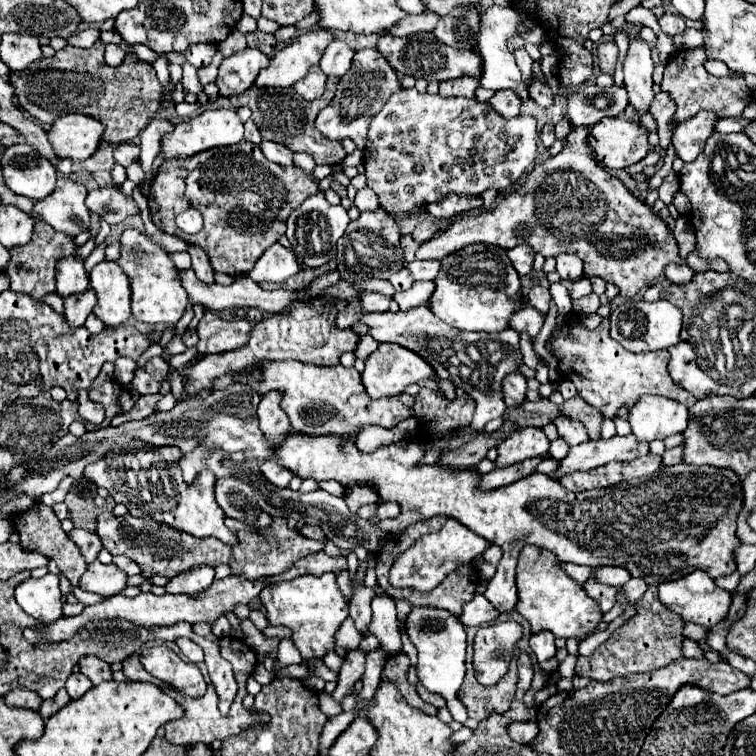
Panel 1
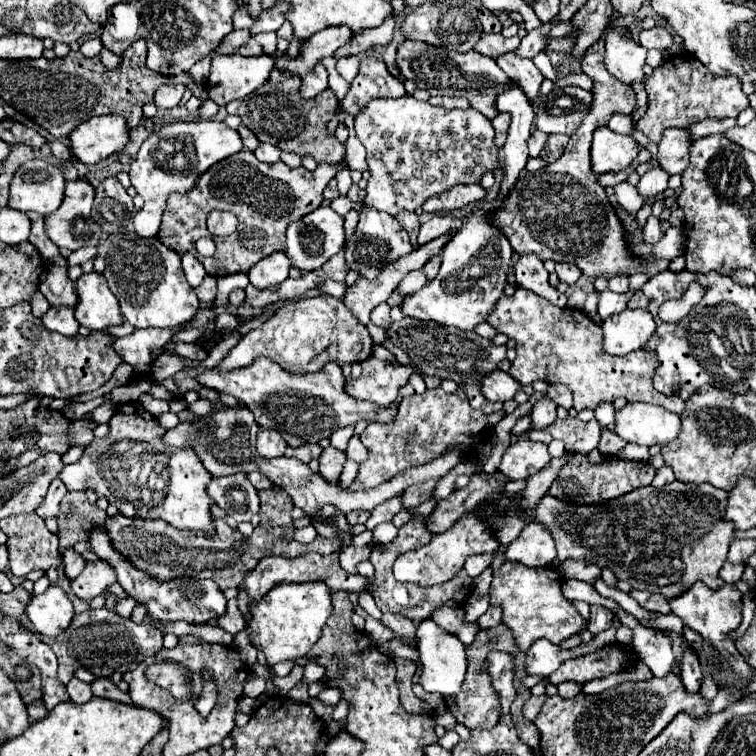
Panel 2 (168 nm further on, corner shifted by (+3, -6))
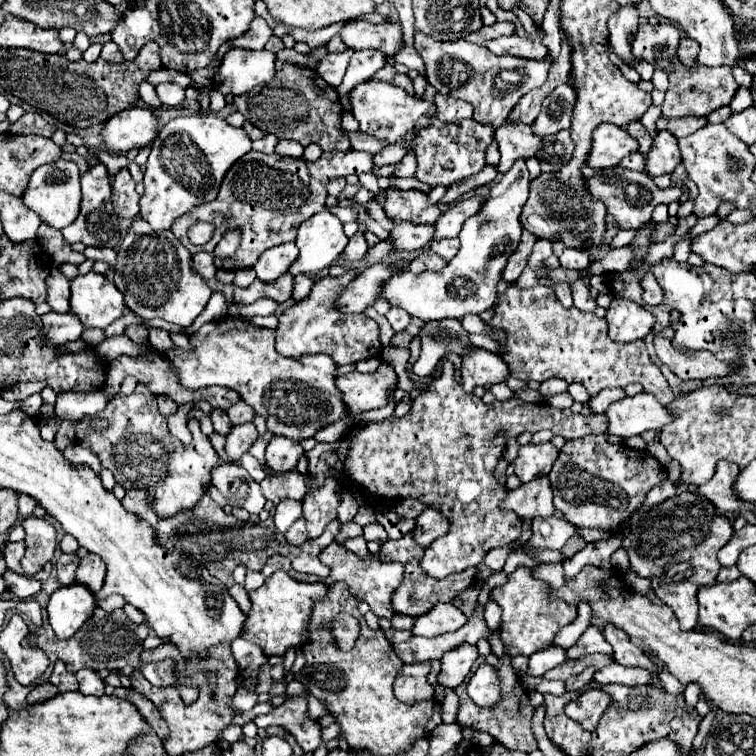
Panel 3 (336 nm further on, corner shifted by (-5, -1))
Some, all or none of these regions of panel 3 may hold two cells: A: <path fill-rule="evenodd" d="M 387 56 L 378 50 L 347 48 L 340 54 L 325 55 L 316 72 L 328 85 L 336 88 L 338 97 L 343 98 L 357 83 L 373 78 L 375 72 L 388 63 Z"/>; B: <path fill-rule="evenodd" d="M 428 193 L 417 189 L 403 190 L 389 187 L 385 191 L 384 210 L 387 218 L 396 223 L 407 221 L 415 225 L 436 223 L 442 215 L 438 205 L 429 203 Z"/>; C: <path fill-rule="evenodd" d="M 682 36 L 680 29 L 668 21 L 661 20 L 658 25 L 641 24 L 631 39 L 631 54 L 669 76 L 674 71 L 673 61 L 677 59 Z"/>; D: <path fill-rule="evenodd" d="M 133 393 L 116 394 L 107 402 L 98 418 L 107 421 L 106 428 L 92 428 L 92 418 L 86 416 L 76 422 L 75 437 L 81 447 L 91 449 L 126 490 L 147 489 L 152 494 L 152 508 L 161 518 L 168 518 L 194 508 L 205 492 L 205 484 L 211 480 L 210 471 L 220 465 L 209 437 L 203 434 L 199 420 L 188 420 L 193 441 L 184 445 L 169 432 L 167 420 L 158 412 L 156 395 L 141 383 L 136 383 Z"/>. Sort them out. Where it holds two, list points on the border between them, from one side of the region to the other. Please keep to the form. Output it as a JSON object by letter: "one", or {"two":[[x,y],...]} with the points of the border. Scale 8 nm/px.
{"A":{"two":[[355,50],[350,56],[343,78],[337,88]]},"B":"one","C":"one","D":"one"}

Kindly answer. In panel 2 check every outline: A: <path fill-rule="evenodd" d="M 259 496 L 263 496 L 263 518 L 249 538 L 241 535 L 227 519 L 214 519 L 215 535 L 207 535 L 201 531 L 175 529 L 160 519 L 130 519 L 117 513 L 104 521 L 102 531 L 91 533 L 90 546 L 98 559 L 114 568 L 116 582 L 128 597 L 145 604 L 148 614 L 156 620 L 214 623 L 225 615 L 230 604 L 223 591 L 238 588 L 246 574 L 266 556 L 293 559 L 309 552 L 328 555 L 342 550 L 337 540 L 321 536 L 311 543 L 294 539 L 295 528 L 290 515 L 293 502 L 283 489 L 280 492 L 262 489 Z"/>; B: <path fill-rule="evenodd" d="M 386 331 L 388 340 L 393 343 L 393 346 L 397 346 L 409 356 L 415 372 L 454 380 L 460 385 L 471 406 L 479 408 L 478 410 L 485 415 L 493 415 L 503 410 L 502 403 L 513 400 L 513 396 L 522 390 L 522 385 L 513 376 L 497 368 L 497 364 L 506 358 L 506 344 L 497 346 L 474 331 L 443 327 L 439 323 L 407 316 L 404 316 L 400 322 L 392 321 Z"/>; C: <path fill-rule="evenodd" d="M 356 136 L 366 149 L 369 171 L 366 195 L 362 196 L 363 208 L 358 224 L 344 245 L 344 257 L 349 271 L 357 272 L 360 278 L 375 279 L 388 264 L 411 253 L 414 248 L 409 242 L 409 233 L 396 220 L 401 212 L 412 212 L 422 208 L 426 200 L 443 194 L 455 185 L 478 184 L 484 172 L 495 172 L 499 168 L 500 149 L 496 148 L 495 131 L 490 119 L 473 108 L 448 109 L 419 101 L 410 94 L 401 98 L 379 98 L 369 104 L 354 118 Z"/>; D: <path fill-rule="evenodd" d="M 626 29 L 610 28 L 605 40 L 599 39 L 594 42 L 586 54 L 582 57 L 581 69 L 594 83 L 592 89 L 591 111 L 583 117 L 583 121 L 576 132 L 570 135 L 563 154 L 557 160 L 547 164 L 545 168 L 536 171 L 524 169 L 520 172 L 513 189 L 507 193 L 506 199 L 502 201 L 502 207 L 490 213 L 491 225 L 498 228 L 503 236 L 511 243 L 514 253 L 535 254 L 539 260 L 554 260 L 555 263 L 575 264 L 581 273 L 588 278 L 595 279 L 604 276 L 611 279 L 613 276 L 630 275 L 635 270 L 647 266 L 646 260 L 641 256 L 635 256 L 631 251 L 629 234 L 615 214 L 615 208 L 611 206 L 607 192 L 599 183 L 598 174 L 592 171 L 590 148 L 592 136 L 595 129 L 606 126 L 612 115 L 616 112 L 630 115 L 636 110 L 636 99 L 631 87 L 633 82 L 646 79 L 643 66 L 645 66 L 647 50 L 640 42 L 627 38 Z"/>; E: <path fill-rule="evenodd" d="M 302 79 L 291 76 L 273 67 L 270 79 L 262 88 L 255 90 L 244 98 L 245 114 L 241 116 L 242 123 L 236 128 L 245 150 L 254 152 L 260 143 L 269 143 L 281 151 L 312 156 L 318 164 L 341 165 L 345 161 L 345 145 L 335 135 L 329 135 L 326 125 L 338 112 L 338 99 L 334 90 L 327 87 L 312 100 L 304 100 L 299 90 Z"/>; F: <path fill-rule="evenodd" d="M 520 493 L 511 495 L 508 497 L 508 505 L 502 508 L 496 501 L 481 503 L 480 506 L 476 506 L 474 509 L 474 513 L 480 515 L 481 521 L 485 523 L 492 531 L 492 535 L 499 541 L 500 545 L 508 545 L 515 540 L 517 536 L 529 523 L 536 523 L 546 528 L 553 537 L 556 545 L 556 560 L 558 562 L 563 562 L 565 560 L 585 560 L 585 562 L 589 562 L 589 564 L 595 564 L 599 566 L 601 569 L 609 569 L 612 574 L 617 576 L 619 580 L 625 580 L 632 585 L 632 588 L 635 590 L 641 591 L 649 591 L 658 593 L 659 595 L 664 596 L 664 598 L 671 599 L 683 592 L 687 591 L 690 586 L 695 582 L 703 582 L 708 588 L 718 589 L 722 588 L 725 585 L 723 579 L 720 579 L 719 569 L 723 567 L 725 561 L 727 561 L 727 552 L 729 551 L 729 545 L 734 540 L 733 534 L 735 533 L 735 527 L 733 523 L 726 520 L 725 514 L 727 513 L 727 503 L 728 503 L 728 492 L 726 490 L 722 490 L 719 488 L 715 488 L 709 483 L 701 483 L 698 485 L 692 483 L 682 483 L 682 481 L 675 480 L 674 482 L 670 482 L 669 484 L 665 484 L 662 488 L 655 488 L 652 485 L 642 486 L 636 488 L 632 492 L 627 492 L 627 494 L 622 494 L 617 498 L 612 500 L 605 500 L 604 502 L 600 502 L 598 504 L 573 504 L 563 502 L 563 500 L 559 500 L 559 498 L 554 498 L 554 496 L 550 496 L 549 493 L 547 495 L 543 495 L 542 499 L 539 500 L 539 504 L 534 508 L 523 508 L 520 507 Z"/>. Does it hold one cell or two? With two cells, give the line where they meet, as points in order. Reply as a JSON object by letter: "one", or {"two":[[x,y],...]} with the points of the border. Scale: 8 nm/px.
{"A":{"two":[[103,529],[117,552],[156,579],[170,580],[179,576],[210,578],[222,591]]},"B":{"two":[[498,369],[492,371],[481,381],[480,389],[489,400],[501,403]]},"C":{"two":[[363,204],[386,211],[395,217]]},"D":{"two":[[604,40],[603,62],[606,69],[617,79],[630,86]]},"E":{"two":[[242,122],[251,132],[260,142]]},"F":"one"}

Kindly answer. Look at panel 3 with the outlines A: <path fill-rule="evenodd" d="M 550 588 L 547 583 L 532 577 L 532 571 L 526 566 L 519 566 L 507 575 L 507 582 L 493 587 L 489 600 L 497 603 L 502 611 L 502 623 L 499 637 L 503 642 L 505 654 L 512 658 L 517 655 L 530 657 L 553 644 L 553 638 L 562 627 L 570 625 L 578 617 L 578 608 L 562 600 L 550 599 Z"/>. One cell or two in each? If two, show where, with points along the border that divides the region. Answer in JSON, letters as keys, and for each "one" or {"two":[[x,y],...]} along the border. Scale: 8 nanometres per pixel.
{"A":"one"}

